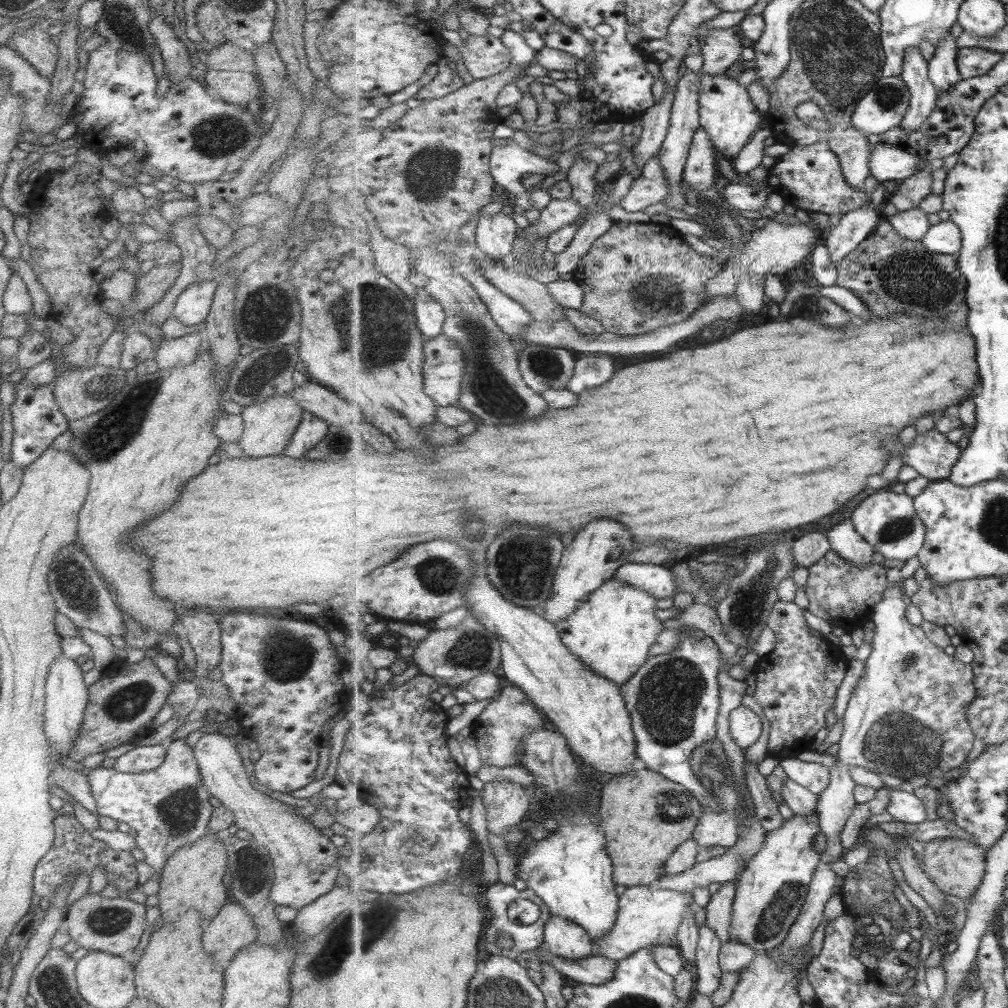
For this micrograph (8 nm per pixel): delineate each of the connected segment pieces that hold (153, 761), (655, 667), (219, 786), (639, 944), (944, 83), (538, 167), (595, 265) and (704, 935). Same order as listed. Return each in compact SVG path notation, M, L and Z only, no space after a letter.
M166 743L137 746L116 758L113 770L124 773L147 772L158 768L166 757Z
M685 627L686 631L683 631L684 639L682 645L669 654L662 654L659 656L650 656L648 661L639 669L637 674L634 674L631 677L631 680L627 684L623 684L621 686L622 694L624 699L626 700L627 709L630 710L630 714L633 720L633 729L634 734L636 736L636 744L637 744L637 757L641 762L645 763L647 768L655 769L657 772L663 773L663 776L666 776L669 780L674 780L676 783L682 784L692 792L697 798L698 801L702 804L702 807L706 810L710 810L711 812L720 812L722 810L722 802L720 798L716 795L716 792L708 787L704 780L694 771L693 764L693 753L701 747L701 744L705 744L706 742L710 742L710 740L714 740L714 738L718 738L718 718L720 714L720 706L721 706L721 687L719 687L719 673L723 666L721 655L723 652L719 651L719 646L715 644L715 640L712 640L710 636L705 636L698 643L695 639L691 639L688 634L689 627Z
M217 733L203 734L195 742L192 748L192 754L197 764L201 782L210 796L218 798L220 804L234 814L234 824L237 826L239 832L243 832L250 840L255 841L267 849L274 870L274 881L269 893L271 901L276 905L301 909L338 885L341 880L337 862L338 846L331 837L331 831L326 833L317 830L308 823L307 818L293 813L295 806L281 803L253 789L247 780L247 775L245 775L241 756L239 756L235 748L235 743L231 738Z
M651 885L628 887L620 897L620 913L618 914L618 922L616 922L614 930L610 934L606 934L603 938L593 940L596 948L595 954L620 961L629 958L640 950L654 946L654 944L671 945L673 942L676 945L678 932L686 919L688 910L691 910L694 902L696 902L694 894L692 895L688 892L661 890L660 888L651 887Z
M950 31L940 38L938 47L935 48L929 65L930 79L941 93L950 91L952 86L963 80L958 67L959 51L958 38Z
M510 141L496 142L494 150L492 151L491 170L496 180L497 185L504 186L513 199L513 204L520 206L525 211L531 210L532 193L527 192L527 188L521 182L521 175L523 173L531 173L543 175L545 172L559 172L559 166L552 163L548 158L537 156L531 153L522 146L514 144Z
M614 222L612 228L599 238L591 251L583 257L573 274L573 281L586 292L580 311L596 318L609 332L635 336L672 324L689 320L708 298L707 283L715 279L722 264L714 256L695 252L683 239L681 232L671 224Z
M706 923L700 927L700 939L697 951L694 979L696 990L705 996L713 996L720 987L724 972L720 966L720 950L723 944L714 930Z

